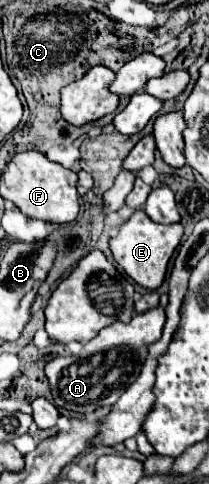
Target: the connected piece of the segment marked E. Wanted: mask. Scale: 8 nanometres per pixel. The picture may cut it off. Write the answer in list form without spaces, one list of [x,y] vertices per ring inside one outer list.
[[[136,210],[128,222],[120,228],[118,236],[110,238],[110,250],[114,260],[124,268],[124,272],[136,280],[140,286],[148,290],[156,290],[166,274],[168,262],[180,244],[182,238],[182,224],[156,224],[154,220],[148,220],[148,214],[144,210]]]

